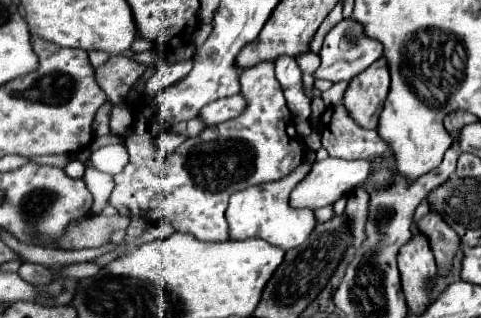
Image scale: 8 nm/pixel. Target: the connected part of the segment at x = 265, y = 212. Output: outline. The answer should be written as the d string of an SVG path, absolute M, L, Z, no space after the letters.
M305 161L303 165L295 167L291 175L285 175L283 179L263 183L261 187L247 187L229 199L227 207L227 221L229 221L229 233L231 239L247 239L247 237L261 237L281 249L293 249L299 247L309 233L315 229L317 219L313 209L293 209L289 205L289 193L291 189L305 179L305 175L311 171L311 163Z

